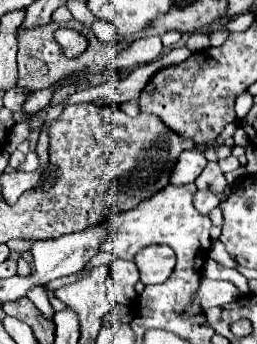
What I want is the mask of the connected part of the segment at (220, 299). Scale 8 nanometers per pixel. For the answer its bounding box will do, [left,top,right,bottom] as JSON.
[186,279,240,317]

